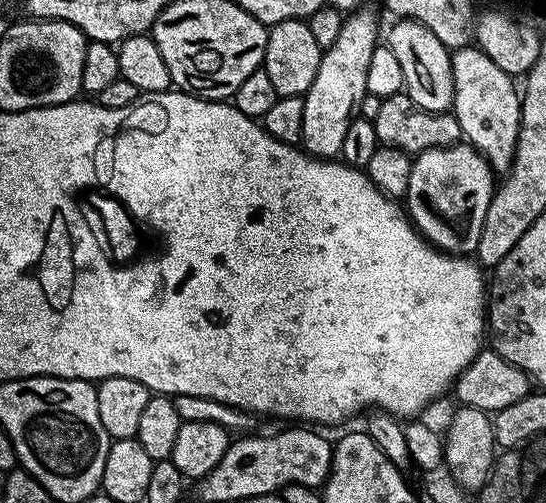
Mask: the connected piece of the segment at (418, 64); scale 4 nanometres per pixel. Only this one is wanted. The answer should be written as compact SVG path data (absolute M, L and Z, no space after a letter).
M396 19L386 29L386 44L402 66L403 92L407 93L418 107L431 113L447 113L452 108L454 99L454 75L452 74L452 53L422 23L407 19Z

